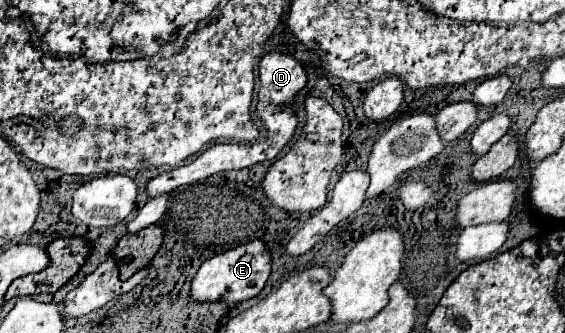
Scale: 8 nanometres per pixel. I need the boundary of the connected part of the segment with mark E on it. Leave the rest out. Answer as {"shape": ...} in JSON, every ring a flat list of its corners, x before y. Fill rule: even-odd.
{"shape":[[250,241,236,249,214,255,204,261,190,283,190,297,198,303,220,301,226,305,236,305,240,301,256,297,270,277,270,253,262,241]]}

